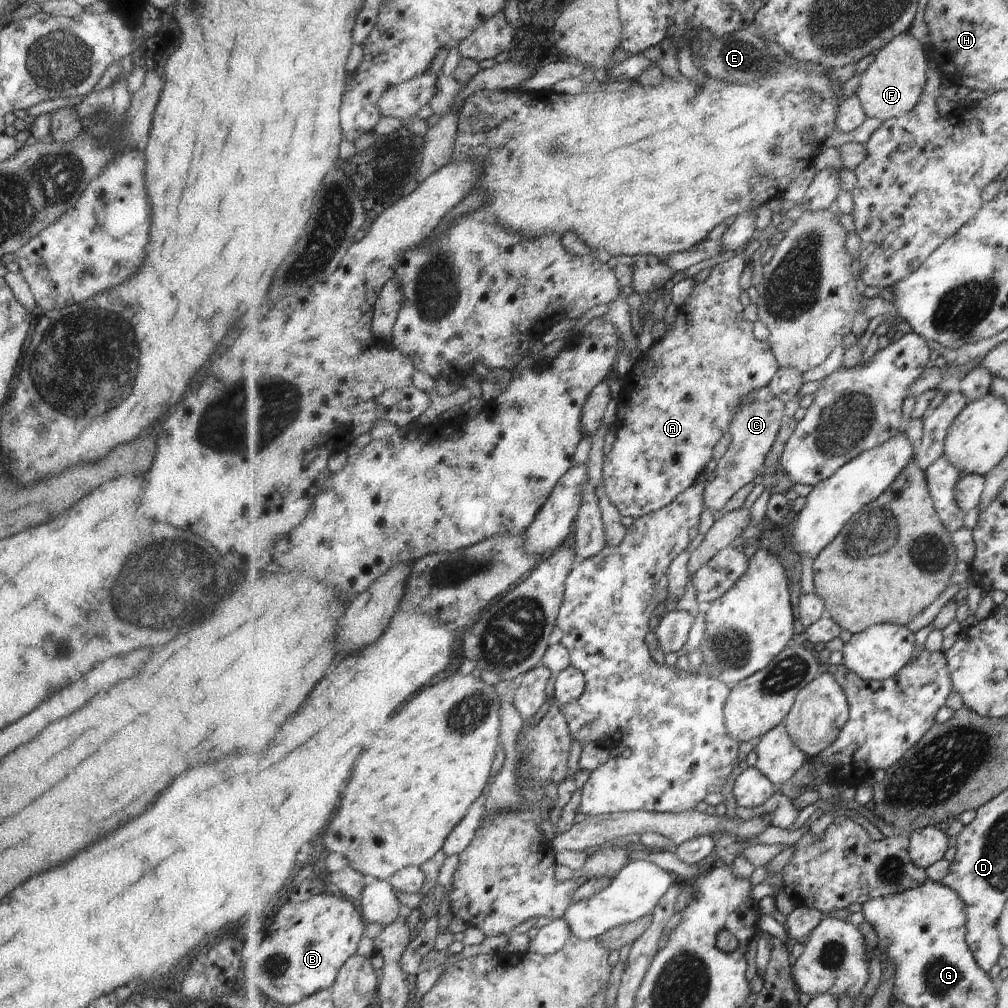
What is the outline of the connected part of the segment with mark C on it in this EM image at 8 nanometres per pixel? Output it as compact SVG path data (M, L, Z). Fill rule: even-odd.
M768 388L752 392L736 412L727 433L732 437L731 443L725 454L707 471L706 491L704 492L705 508L711 513L723 512L727 502L749 482L763 468L767 454L771 452L775 438L781 430L782 419L785 418L785 400L774 395Z

